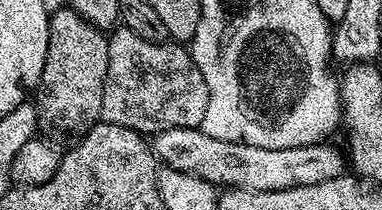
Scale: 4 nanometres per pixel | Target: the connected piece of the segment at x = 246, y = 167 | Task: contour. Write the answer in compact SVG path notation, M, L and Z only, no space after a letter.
M171 128L152 135L151 149L157 155L158 163L175 168L179 172L194 174L212 182L217 188L236 188L238 190L282 190L307 184L319 184L335 176L346 173L347 158L333 146L314 144L296 146L282 150L268 150L252 146L240 140L228 142L215 140L201 129Z

